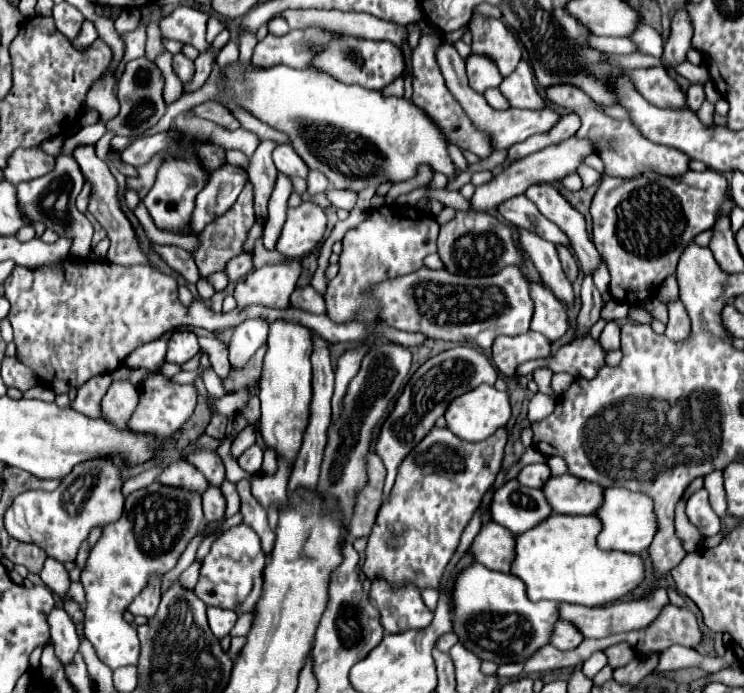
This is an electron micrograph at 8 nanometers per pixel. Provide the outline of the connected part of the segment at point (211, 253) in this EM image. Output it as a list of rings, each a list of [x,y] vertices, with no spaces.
[[[246,183],[246,187],[242,189],[240,197],[236,199],[236,203],[222,217],[212,221],[200,233],[200,247],[198,247],[196,253],[192,253],[192,257],[194,257],[202,277],[208,277],[208,275],[212,275],[216,271],[224,271],[226,261],[230,261],[232,257],[242,253],[242,243],[246,241],[246,235],[248,235],[250,227],[254,225],[254,221],[256,221],[256,213],[254,213],[254,187],[252,187],[252,183]]]

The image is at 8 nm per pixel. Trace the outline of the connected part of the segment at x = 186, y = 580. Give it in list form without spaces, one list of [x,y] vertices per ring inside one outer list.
[[[194,561],[182,575],[180,575],[180,583],[184,583],[184,587],[188,587],[188,589],[194,589],[196,587],[196,581],[198,581],[198,577],[200,577],[200,565],[202,565],[202,561]]]

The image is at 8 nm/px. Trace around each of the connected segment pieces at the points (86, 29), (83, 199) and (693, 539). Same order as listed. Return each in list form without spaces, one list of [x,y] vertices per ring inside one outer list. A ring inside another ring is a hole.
[[[86,21],[84,27],[82,27],[82,31],[80,31],[80,43],[84,43],[84,45],[92,45],[96,37],[98,37],[98,35],[96,35],[94,23],[92,23],[92,21]]]
[[[86,181],[86,183],[84,183],[84,189],[80,191],[80,194],[76,198],[77,209],[80,212],[84,213],[85,215],[86,213],[89,213],[87,211],[87,206],[88,206],[88,202],[90,201],[90,195],[92,195],[92,193],[90,193],[92,189],[88,189],[88,187],[92,187],[92,185],[90,185],[90,181]]]
[[[680,497],[676,503],[676,535],[684,541],[686,551],[696,551],[702,547],[702,535],[686,515],[686,497]]]

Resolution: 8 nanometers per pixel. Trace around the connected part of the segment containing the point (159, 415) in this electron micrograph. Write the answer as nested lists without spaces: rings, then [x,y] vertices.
[[[162,373],[148,375],[140,383],[138,407],[134,409],[134,413],[132,413],[130,421],[128,421],[128,427],[132,431],[154,431],[156,435],[172,437],[192,417],[192,413],[196,409],[196,399],[198,399],[198,389],[194,387],[194,383],[178,385],[178,383],[170,381],[168,377],[164,377]]]

